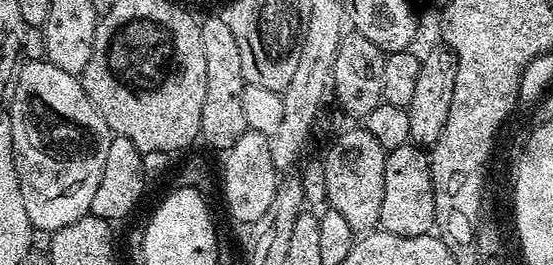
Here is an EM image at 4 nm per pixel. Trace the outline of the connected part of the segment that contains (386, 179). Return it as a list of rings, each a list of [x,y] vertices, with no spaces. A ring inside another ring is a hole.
[[[412,143],[388,150],[383,171],[383,207],[380,228],[391,235],[418,237],[434,228],[435,195],[429,170],[429,154]]]

